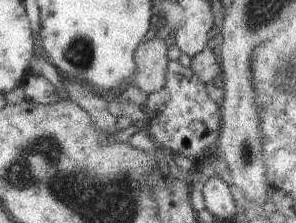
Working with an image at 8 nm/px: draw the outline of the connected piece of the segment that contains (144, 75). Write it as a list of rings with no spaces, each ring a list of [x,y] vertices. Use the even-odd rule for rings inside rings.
[[[158,37],[151,41],[144,41],[139,45],[135,51],[137,71],[135,71],[132,81],[137,89],[150,95],[165,87],[169,63],[168,49],[168,43]]]

